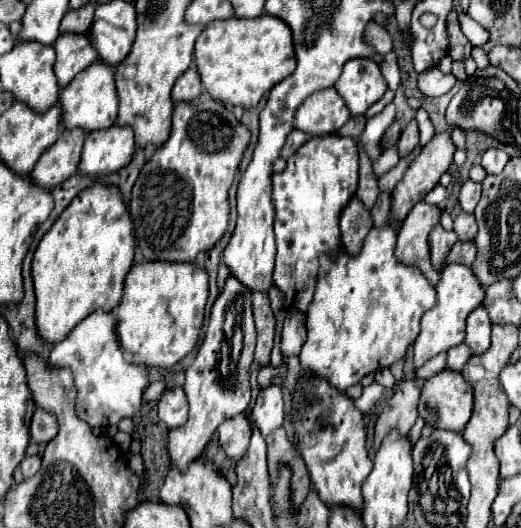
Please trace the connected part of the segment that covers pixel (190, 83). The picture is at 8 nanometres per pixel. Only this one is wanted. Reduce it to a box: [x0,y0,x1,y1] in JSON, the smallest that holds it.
[171,65,203,103]

